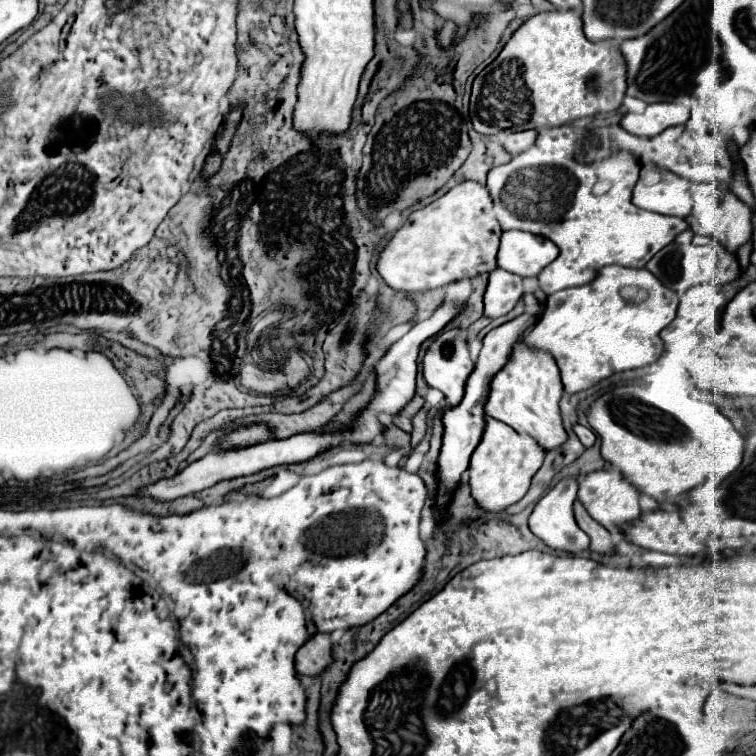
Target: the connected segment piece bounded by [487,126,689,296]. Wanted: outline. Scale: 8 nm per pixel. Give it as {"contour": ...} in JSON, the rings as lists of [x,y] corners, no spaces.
{"contour":[[[559,126],[559,128],[541,128],[537,130],[537,140],[531,148],[527,148],[525,152],[521,152],[519,156],[515,156],[511,162],[503,164],[503,166],[497,166],[489,172],[487,176],[487,188],[489,188],[489,194],[493,196],[493,208],[495,208],[495,214],[497,214],[497,220],[501,224],[503,230],[525,230],[525,232],[533,232],[537,236],[545,236],[547,240],[555,242],[557,248],[559,248],[559,256],[555,262],[551,262],[545,270],[539,272],[537,280],[539,280],[539,286],[541,290],[549,296],[557,290],[563,290],[563,288],[573,288],[573,286],[583,286],[583,284],[589,284],[593,278],[597,278],[599,270],[603,266],[611,266],[611,264],[617,264],[617,266],[625,266],[625,268],[645,268],[645,264],[661,250],[665,248],[665,244],[671,244],[675,240],[677,234],[681,234],[685,228],[689,228],[687,220],[683,218],[673,218],[673,216],[663,216],[663,214],[655,214],[655,212],[647,212],[647,210],[641,210],[637,208],[633,202],[631,202],[631,194],[633,194],[633,188],[635,188],[635,182],[639,178],[639,162],[637,158],[629,152],[629,150],[615,150],[611,152],[607,158],[601,158],[601,160],[595,160],[595,162],[577,162],[577,156],[581,156],[589,146],[597,146],[599,142],[591,136],[591,132],[587,128],[575,128],[575,126]]]}

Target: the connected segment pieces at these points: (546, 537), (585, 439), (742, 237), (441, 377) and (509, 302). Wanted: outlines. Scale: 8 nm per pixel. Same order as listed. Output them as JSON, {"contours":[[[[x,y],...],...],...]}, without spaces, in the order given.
{"contours":[[[[565,478],[561,480],[553,490],[549,490],[535,506],[535,510],[529,516],[529,528],[531,532],[543,540],[549,548],[559,550],[559,552],[569,552],[569,554],[579,554],[589,548],[589,536],[577,526],[575,516],[573,516],[573,502],[577,498],[577,480]]],[[[575,424],[575,426],[573,426],[573,432],[577,434],[577,438],[581,440],[581,444],[583,444],[585,448],[591,448],[591,446],[593,446],[595,434],[593,434],[589,428],[585,428],[585,426],[581,426],[581,424]]],[[[727,194],[721,208],[725,212],[723,222],[725,222],[725,232],[727,232],[725,250],[737,256],[737,250],[753,238],[753,224],[751,224],[753,212],[735,194]]],[[[461,330],[441,332],[423,358],[423,378],[431,388],[443,392],[449,406],[457,406],[465,392],[465,382],[473,372],[469,346]]],[[[497,268],[489,274],[489,286],[485,292],[485,316],[499,318],[513,310],[517,300],[523,296],[523,282],[517,274],[509,274]]]]}

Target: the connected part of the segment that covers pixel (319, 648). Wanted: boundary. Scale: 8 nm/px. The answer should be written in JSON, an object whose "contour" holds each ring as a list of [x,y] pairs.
{"contour":[[[329,634],[311,636],[295,654],[295,668],[303,676],[317,676],[331,662],[331,640]]]}

